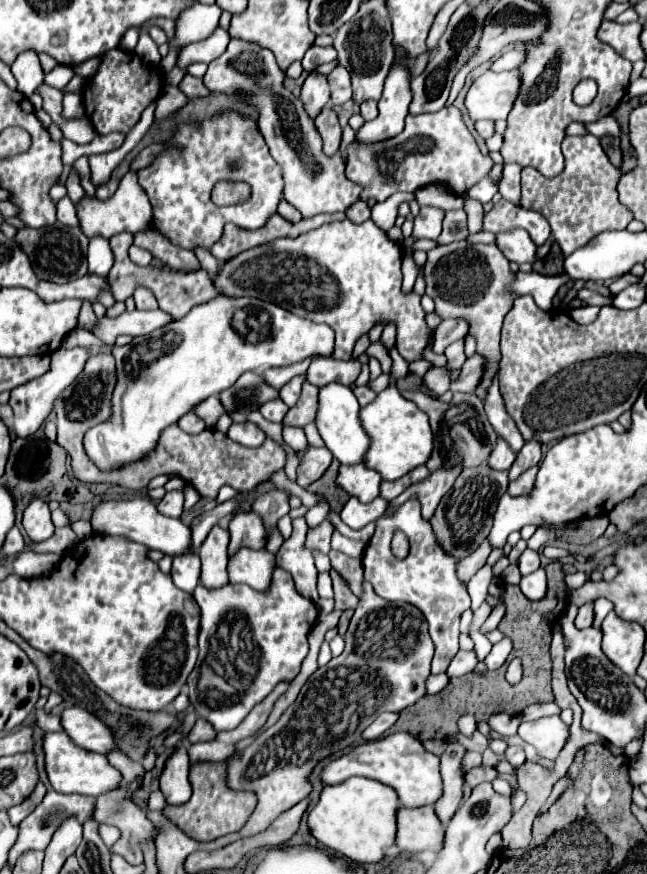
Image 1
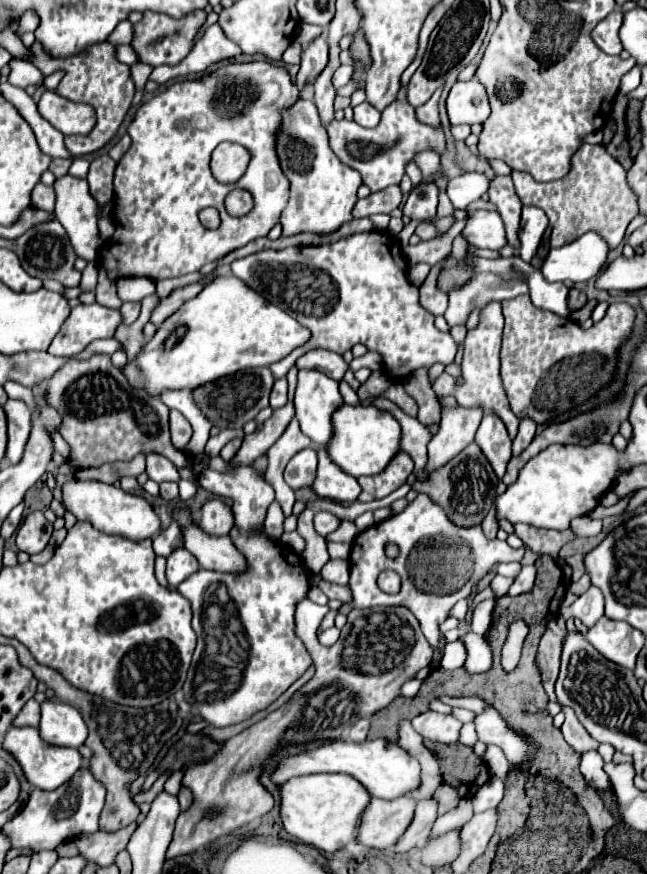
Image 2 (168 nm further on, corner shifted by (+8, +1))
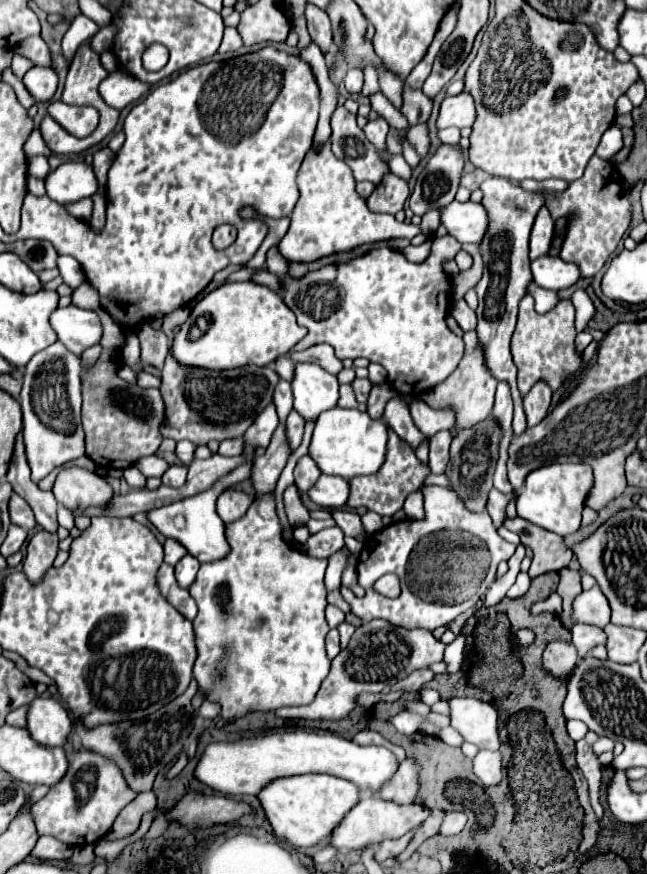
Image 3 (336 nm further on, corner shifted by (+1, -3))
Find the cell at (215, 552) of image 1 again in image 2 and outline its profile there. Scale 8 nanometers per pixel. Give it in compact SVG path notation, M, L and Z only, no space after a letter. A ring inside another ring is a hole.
M210 499L200 509L200 527L210 535L228 535L234 527L234 515L230 515L230 505L222 499Z

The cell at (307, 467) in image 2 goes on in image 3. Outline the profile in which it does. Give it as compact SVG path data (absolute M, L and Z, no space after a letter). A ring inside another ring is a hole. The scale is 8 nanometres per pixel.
M303 455L299 461L297 461L297 467L295 467L295 485L299 491L309 491L313 487L313 483L319 479L321 471L317 467L317 463L309 457L309 455Z

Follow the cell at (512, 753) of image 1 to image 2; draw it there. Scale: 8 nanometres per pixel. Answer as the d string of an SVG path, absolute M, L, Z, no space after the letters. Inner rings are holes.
M488 745L486 751L480 755L480 759L482 759L482 763L486 765L486 769L490 771L492 777L498 777L498 779L506 777L506 773L508 773L508 759L502 753L500 747Z

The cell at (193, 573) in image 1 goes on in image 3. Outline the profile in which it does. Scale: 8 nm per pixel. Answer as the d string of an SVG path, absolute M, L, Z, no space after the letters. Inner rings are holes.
M185 555L177 565L175 565L175 577L181 583L181 587L189 587L195 581L195 575L199 571L201 563L193 555Z

